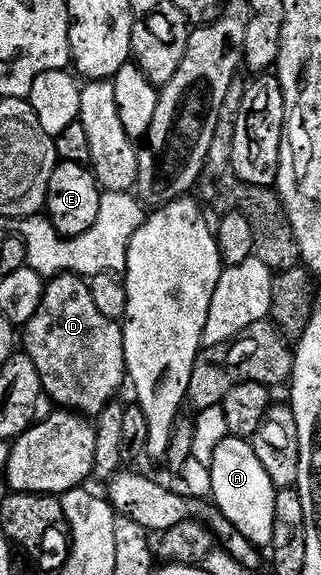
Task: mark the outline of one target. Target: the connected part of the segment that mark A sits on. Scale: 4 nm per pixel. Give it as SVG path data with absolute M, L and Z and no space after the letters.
M229 436L217 444L209 467L211 494L217 510L228 518L235 534L255 548L270 547L274 530L274 502L277 487L261 464L254 445L248 439Z

